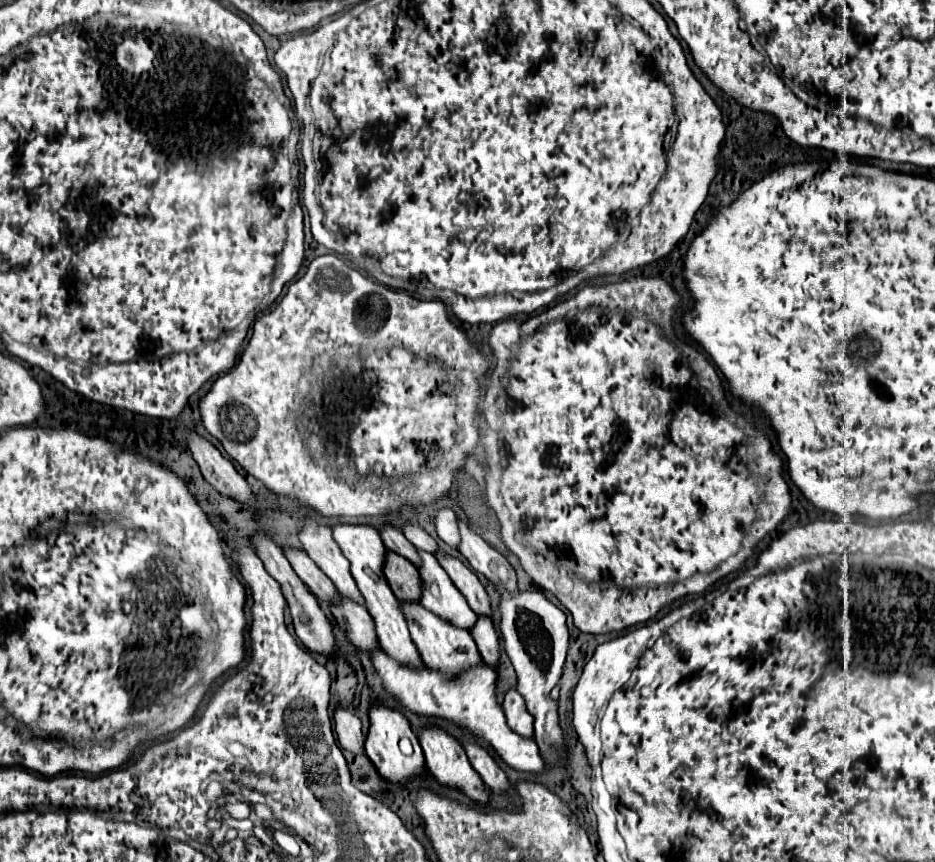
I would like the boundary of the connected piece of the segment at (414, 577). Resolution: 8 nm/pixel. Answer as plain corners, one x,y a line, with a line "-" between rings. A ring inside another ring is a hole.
387,552
383,572
385,572
385,578
387,578
393,594
401,602
419,602
421,600
419,570
415,566
411,566
411,562
399,558
399,554

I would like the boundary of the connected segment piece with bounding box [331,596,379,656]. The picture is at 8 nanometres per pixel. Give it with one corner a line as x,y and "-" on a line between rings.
341,596
341,604
331,606
331,614
337,626
347,634
347,640
357,650
371,656
371,652
379,646
379,638
371,614
363,606
353,604
349,598
343,596

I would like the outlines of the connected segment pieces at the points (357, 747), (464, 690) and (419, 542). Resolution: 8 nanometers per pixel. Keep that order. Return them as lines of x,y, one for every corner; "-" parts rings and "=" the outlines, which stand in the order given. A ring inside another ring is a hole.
337,708
333,712
333,718
335,718
335,732
337,732
337,740
341,748
353,754
363,754
365,736
361,732
361,720
345,708
=
379,648
373,654
373,666
383,682
383,690
391,694
401,708
425,718
443,718
459,728
465,728
475,738
487,742
501,756
501,760
507,766
515,768
517,772
527,772
527,774
545,772
545,762
539,756
539,748
535,746
535,740
519,738
517,734
513,734
511,728
507,728
503,708
495,698
497,674
487,664
471,668
463,676
451,680
451,678
443,678
443,674
431,668
407,670
407,666
399,666
399,662
387,658
387,654
=
407,524
405,528
403,528
403,534
405,534
405,538
407,540
411,540
413,544
415,544
415,548
419,548
419,550
425,550
425,552
429,552
429,554
437,554
439,552
439,546
437,546
437,542
419,526
419,524

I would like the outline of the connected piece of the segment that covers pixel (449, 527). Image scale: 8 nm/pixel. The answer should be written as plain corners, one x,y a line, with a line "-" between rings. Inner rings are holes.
443,508
437,512
437,520
435,520
435,526
437,526
437,534
439,538
449,544
451,548
457,548
461,538
459,538
459,526
457,526
457,516
453,510
449,508

